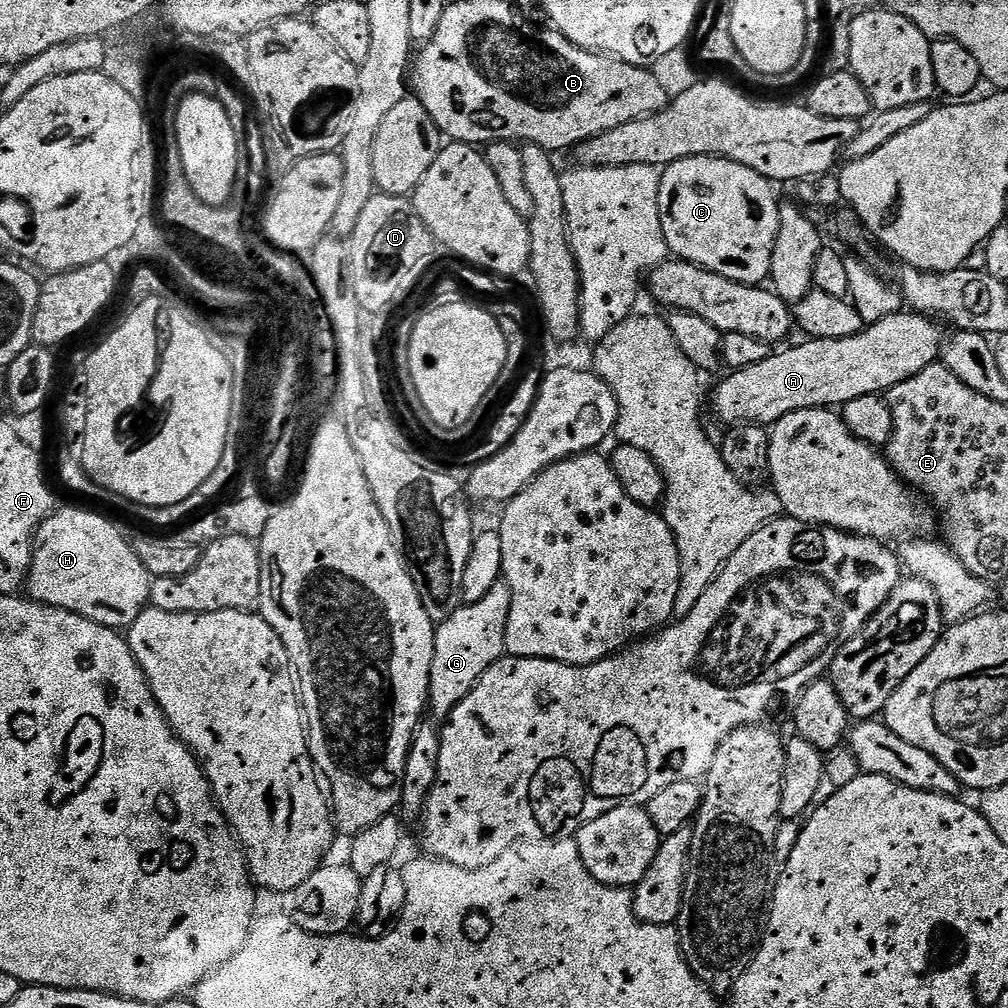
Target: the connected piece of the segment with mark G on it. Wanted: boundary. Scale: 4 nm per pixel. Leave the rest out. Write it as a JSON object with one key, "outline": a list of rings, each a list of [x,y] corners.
{"outline":[[[501,582],[492,587],[486,598],[478,598],[473,604],[461,603],[459,610],[436,624],[434,662],[430,666],[428,687],[428,704],[434,715],[451,716],[489,666],[505,655],[504,639],[511,601],[510,586]]]}

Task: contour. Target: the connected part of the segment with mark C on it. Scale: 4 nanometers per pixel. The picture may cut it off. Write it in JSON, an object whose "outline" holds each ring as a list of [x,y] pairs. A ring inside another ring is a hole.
{"outline":[[[691,156],[667,165],[660,178],[660,221],[669,253],[675,259],[722,274],[739,284],[763,285],[770,277],[770,258],[774,258],[774,238],[778,238],[778,214],[781,201],[776,200],[773,181],[733,160],[721,161],[706,156]],[[720,167],[728,171],[728,184],[720,176]]]}

